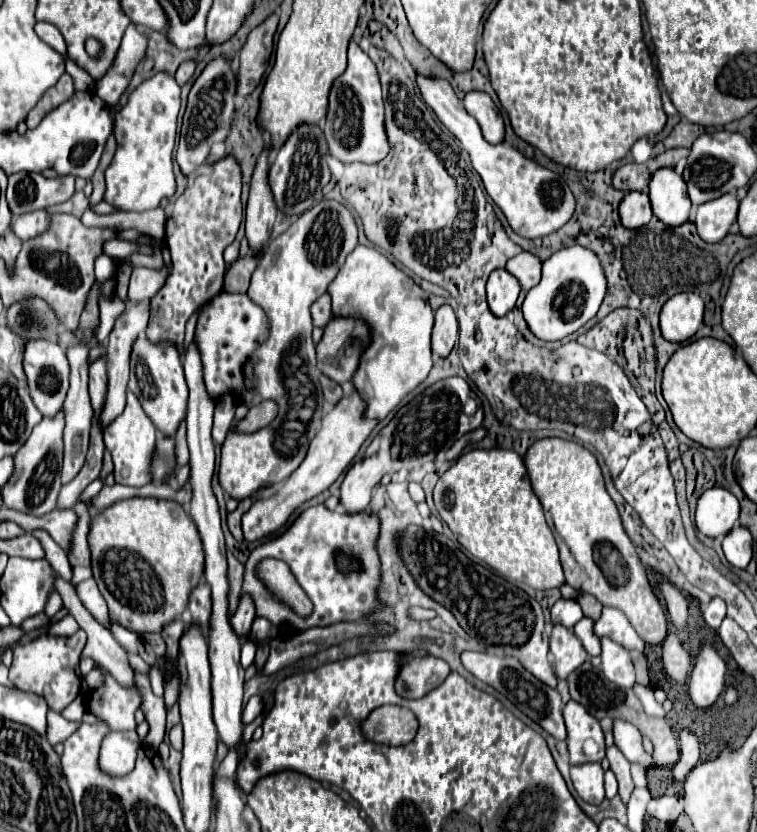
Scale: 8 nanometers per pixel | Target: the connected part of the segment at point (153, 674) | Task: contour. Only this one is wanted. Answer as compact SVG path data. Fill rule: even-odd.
M152 664L150 666L150 682L152 682L152 690L156 696L164 696L164 680L162 680L162 674L158 672L158 668Z

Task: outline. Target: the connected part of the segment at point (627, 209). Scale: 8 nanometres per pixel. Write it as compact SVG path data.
M630 192L620 202L620 220L626 228L642 228L650 222L652 208L650 198L644 192Z

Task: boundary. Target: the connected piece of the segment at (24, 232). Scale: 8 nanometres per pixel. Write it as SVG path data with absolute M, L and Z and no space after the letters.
M38 210L38 212L26 212L22 216L16 216L12 230L18 238L28 240L42 234L48 228L48 224L50 224L50 214L46 210Z

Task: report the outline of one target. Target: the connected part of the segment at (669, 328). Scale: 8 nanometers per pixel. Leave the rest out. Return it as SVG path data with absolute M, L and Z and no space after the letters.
M694 292L672 296L660 312L662 336L670 342L686 342L704 320L704 300Z

